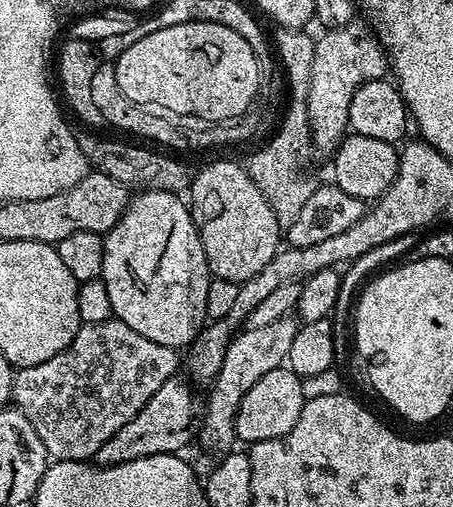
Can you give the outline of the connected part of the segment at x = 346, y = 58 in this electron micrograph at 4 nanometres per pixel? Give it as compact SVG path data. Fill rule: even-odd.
M356 21L344 27L333 27L322 32L323 36L316 38L313 49L312 75L309 77L308 116L311 119L311 146L320 153L331 157L339 148L349 131L349 101L361 83L374 79L382 79L389 71L389 56L379 42L379 36L370 26L362 21Z

